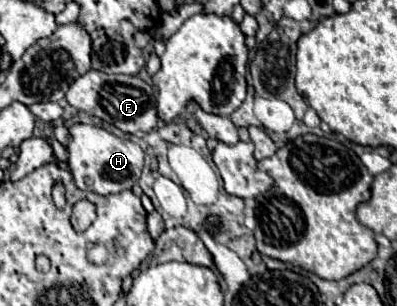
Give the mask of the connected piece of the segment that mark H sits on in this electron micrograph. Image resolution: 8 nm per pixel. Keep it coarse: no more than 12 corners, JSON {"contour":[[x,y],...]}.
{"contour":[[93,125],[71,131],[67,163],[79,189],[131,189],[145,153]]}

